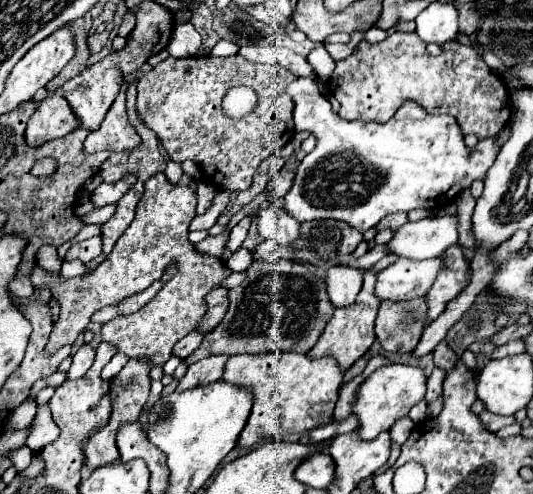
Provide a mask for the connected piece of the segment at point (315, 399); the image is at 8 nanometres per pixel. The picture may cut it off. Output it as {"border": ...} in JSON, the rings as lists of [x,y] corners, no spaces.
{"border":[[[296,351],[234,355],[226,363],[222,379],[252,387],[252,413],[238,441],[246,447],[254,445],[260,437],[282,439],[290,433],[304,433],[308,429],[332,423],[334,405],[338,401],[338,389],[342,385],[342,369],[332,355],[320,359],[312,359],[308,357],[308,353]]]}

